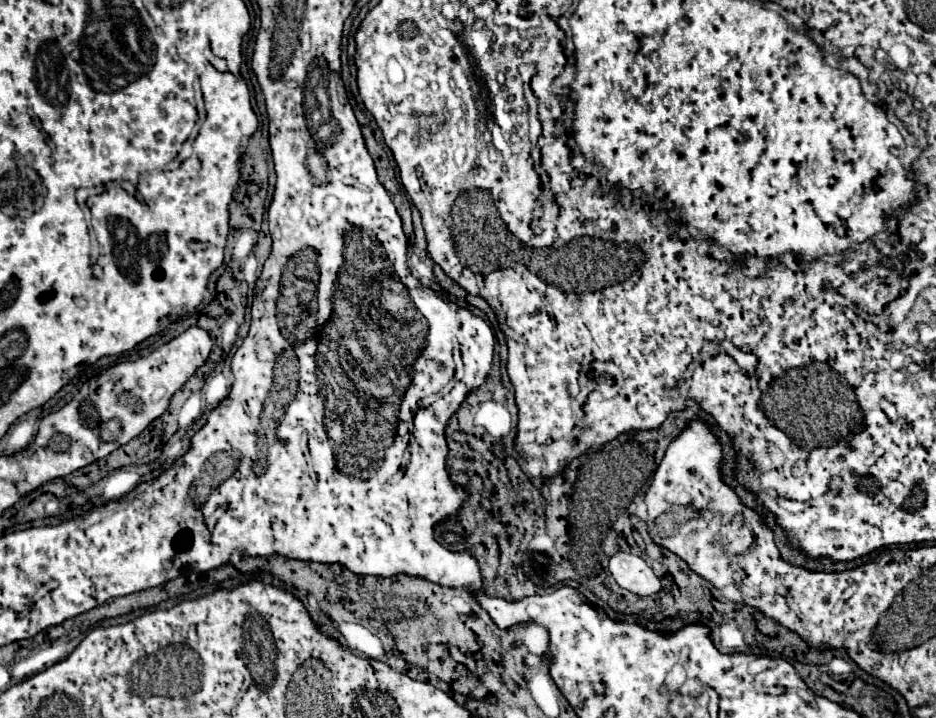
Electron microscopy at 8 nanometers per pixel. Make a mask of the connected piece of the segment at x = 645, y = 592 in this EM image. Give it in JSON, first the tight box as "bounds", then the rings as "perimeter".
{"bounds":[611,552,661,596],"perimeter":[[[617,552],[611,558],[613,558],[613,570],[615,570],[613,578],[621,588],[637,596],[649,596],[661,590],[659,578],[639,556]]]}

